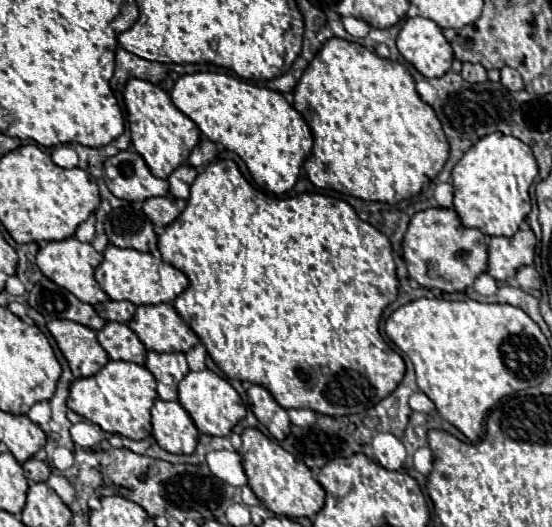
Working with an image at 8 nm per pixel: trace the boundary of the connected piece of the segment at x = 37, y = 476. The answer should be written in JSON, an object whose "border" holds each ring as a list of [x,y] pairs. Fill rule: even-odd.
{"border":[[[28,459],[26,463],[22,463],[22,469],[24,469],[26,479],[30,481],[46,481],[50,475],[50,467],[38,459]]]}

